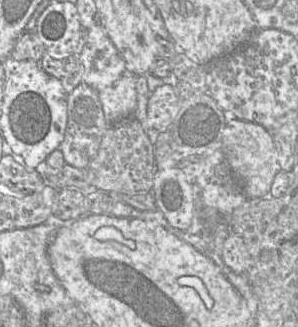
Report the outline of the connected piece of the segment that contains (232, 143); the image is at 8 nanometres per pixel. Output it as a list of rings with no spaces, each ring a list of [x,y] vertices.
[[[237,118],[227,121],[221,140],[223,151],[236,180],[249,199],[269,196],[275,175],[281,170],[270,131],[262,125]]]

